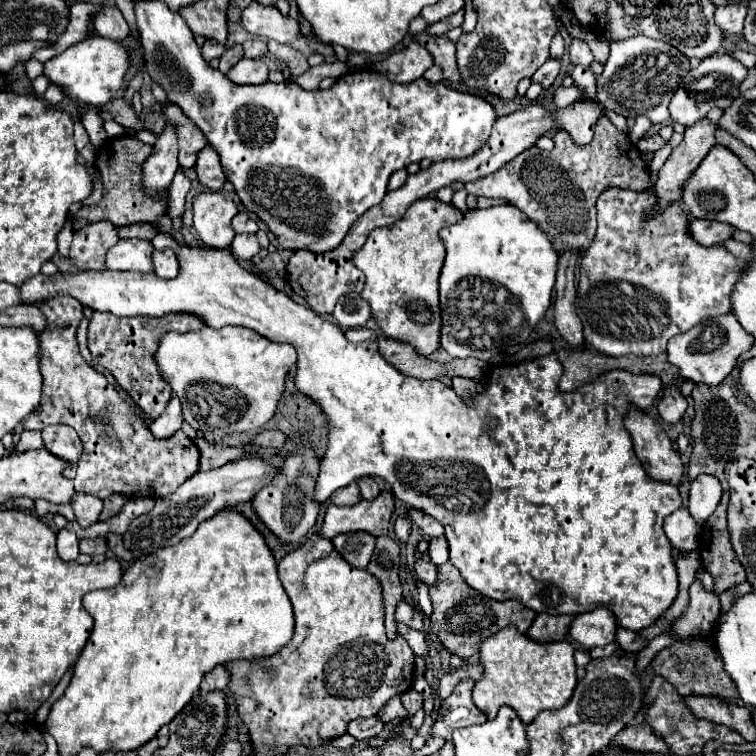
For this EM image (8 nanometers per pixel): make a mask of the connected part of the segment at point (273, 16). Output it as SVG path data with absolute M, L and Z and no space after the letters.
M258 1L242 11L242 27L256 37L268 37L278 43L292 43L302 37L296 19L282 15L276 7L264 7Z

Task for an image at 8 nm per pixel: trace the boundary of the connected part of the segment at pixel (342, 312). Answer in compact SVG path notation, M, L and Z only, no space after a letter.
M362 301L356 303L354 307L334 307L332 317L338 321L340 327L346 327L346 329L364 327L366 321L370 319L370 307L366 307Z

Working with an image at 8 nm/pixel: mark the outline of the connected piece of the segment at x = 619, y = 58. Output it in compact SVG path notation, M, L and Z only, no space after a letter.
M630 37L610 43L610 59L604 65L604 73L598 79L596 99L604 109L620 113L624 117L646 115L652 123L668 123L668 103L682 79L688 75L688 59L672 45L648 37Z

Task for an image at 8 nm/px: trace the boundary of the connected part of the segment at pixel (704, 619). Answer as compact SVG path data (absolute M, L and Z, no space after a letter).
M696 579L690 585L688 593L690 593L688 607L674 623L674 633L678 633L678 639L694 639L694 633L710 631L716 619L720 617L718 595L706 591L700 579Z

